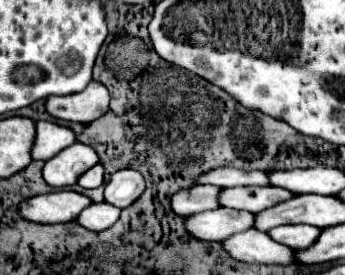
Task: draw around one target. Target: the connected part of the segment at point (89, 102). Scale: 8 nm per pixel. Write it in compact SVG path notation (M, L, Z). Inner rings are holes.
M93 80L83 92L47 98L45 108L53 118L89 124L109 110L109 92L103 84Z

